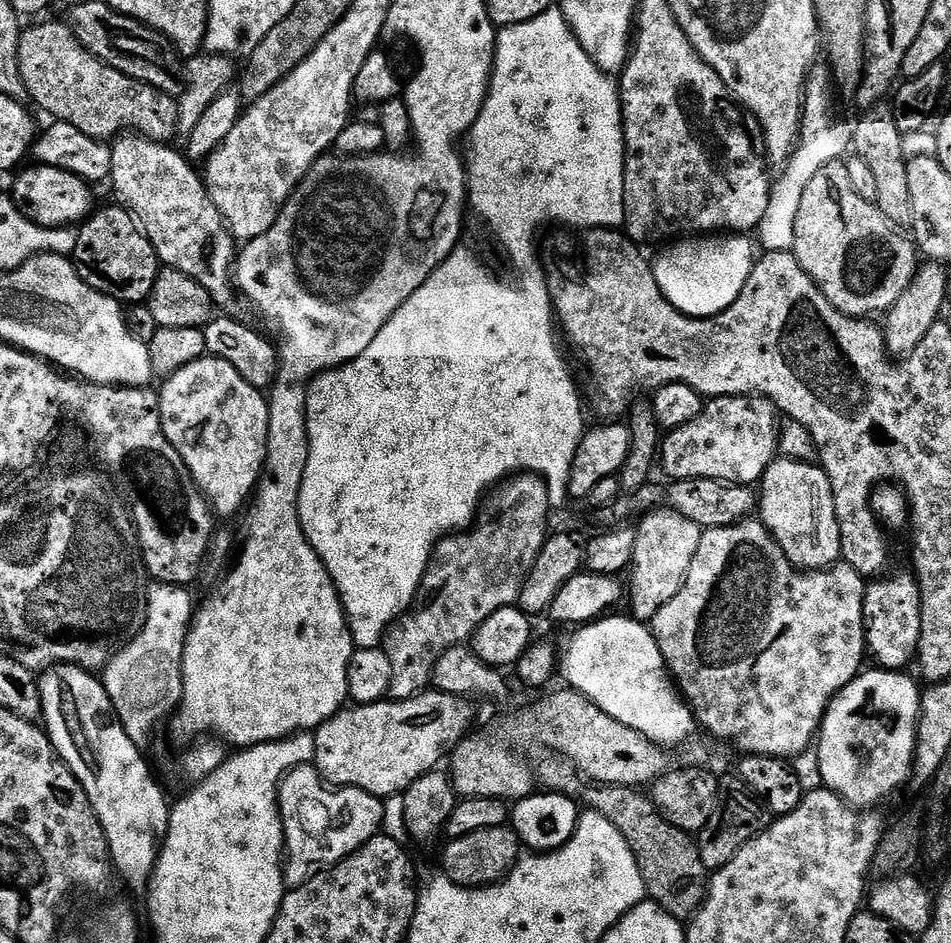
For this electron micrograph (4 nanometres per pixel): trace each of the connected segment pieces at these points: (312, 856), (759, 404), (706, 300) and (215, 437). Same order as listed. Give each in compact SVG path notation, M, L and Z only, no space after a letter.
M311 763L301 764L299 768L289 772L284 777L284 781L280 783L280 817L284 822L284 846L286 849L286 867L284 870L284 878L289 889L301 888L303 884L307 884L313 876L317 875L321 870L327 870L333 864L339 864L340 861L348 859L354 852L360 851L373 836L381 831L384 822L384 806L381 797L372 796L366 790L361 788L338 788L329 786L324 777Z
M721 396L716 409L705 411L703 415L688 425L669 431L662 440L662 451L658 460L664 463L668 480L684 481L696 479L716 480L725 485L756 486L761 483L768 467L777 459L782 427L781 417L775 404L766 396Z
M716 234L711 238L684 238L681 244L672 244L654 260L656 281L662 294L673 306L693 318L715 318L725 312L742 294L752 273L754 255L752 244L744 234Z
M205 355L192 364L186 365L184 369L178 370L172 377L165 379L162 386L164 386L164 389L159 389L158 392L160 398L160 421L170 446L174 446L174 450L178 450L182 462L186 462L192 479L196 482L197 489L208 497L215 515L217 517L234 515L243 506L244 499L248 495L251 497L257 491L260 474L264 470L264 459L268 457L268 400L265 393L261 389L250 386L250 382L246 382L246 378L242 378L242 374L238 374L238 370L234 370L234 366L230 366L230 362L222 362L217 360L215 356L210 355Z

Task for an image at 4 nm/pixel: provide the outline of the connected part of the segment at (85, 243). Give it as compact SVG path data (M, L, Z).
M113 206L113 208L106 209L105 212L100 214L98 212L83 225L83 228L83 231L82 229L79 231L79 240L74 253L74 263L80 270L80 277L94 290L119 300L121 305L143 305L152 295L156 280L160 277L162 265L156 257L156 251L150 242L150 238L136 223L135 216L131 212L127 212L125 208Z

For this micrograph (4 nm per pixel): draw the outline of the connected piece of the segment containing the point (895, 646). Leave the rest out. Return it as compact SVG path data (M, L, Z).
M913 573L885 575L867 585L864 593L864 643L869 657L877 660L881 669L898 672L917 659L922 638L922 604L920 585Z

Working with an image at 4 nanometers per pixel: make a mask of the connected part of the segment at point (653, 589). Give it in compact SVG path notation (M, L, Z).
M667 510L648 520L635 535L630 567L632 574L632 612L641 622L651 622L684 588L692 563L698 554L702 529L688 520L683 512Z

